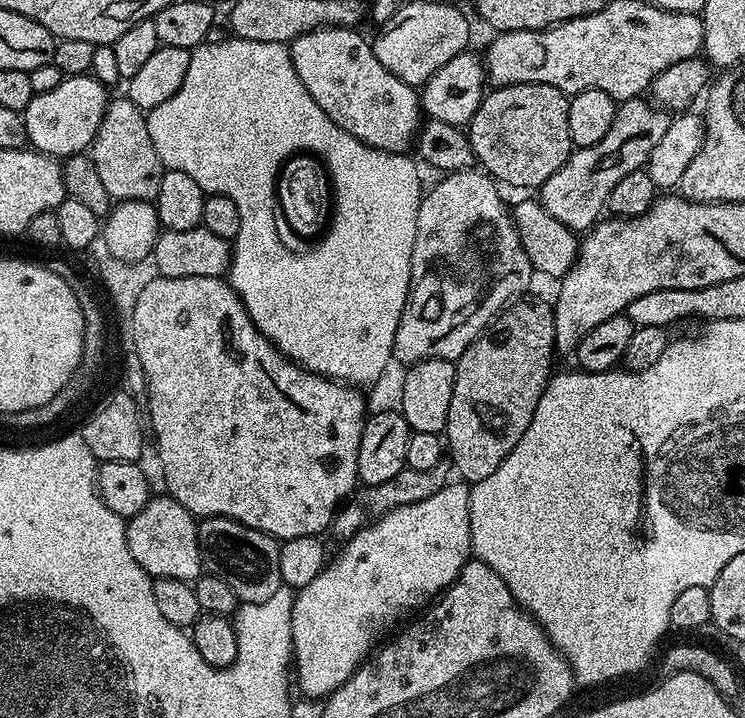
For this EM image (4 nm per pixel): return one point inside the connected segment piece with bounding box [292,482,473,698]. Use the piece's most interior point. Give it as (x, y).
(406, 558)

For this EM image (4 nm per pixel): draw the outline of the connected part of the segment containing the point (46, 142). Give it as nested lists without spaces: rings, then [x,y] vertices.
[[[85,74],[83,76],[66,76],[63,82],[54,90],[37,93],[31,100],[24,114],[26,132],[29,145],[35,150],[53,158],[67,158],[83,153],[97,134],[97,128],[101,124],[106,107],[110,101],[107,87],[96,81],[95,76]]]

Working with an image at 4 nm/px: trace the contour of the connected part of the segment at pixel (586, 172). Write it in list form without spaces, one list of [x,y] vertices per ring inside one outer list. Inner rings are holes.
[[[637,98],[623,101],[616,109],[614,122],[606,132],[606,138],[589,148],[576,148],[568,161],[540,185],[540,203],[553,218],[562,222],[562,226],[571,228],[573,233],[583,233],[601,219],[610,198],[610,190],[614,190],[614,186],[622,182],[626,174],[644,168],[651,158],[654,146],[657,146],[666,134],[670,121],[669,113],[655,103],[645,100]]]

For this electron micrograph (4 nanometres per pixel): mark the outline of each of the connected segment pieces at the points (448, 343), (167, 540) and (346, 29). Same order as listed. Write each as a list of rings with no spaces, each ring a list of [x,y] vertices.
[[[454,172],[440,178],[440,181],[432,189],[423,193],[420,209],[416,215],[416,241],[412,251],[412,284],[408,288],[408,301],[402,310],[402,318],[398,322],[398,330],[394,334],[394,346],[392,347],[393,357],[397,361],[401,360],[404,366],[411,366],[420,360],[451,360],[453,362],[460,359],[460,356],[471,346],[481,332],[528,288],[528,283],[534,277],[532,263],[528,260],[526,250],[520,241],[520,231],[516,228],[516,221],[510,208],[504,205],[504,200],[500,197],[501,189],[497,181],[487,174],[476,176],[472,172]]]
[[[167,494],[153,495],[127,521],[124,533],[130,554],[134,554],[134,562],[142,566],[153,578],[174,578],[195,582],[202,575],[205,557],[200,550],[196,526],[198,520],[192,513],[186,511],[174,497]]]
[[[337,26],[316,28],[302,34],[290,44],[294,70],[298,70],[302,86],[310,90],[310,98],[314,98],[314,102],[318,102],[322,110],[326,110],[326,118],[346,130],[346,134],[383,152],[407,153],[413,147],[414,137],[422,123],[422,105],[417,89],[402,82],[402,78],[390,74],[390,70],[386,70],[386,66],[378,62],[371,43],[367,39],[364,41],[356,31],[352,26]]]

